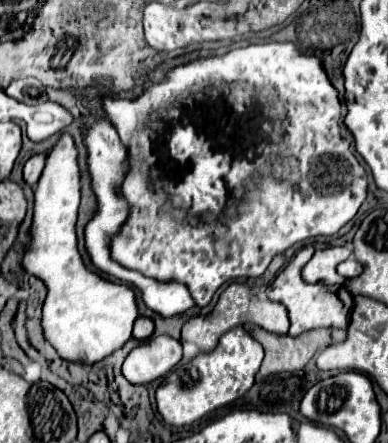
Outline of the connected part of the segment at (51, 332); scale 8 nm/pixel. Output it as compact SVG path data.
M62 135L46 161L42 177L36 185L34 219L30 241L26 245L20 267L38 277L46 285L46 301L42 309L44 339L68 363L94 365L132 337L132 323L138 317L134 291L122 283L112 283L86 269L76 249L76 213L80 205L80 171L76 163L76 147L70 135Z

